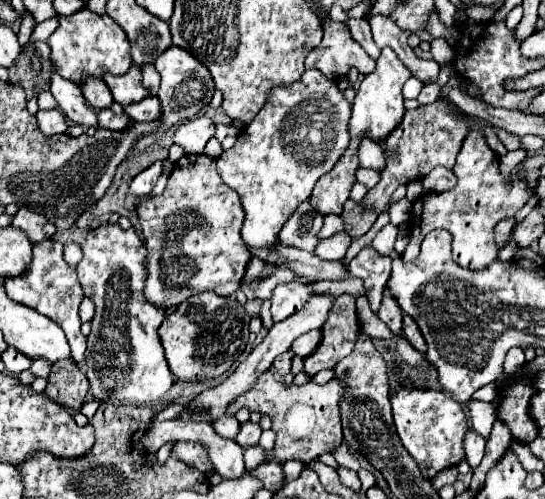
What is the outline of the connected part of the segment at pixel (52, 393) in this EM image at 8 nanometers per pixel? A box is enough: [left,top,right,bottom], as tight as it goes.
[42,361,89,411]

